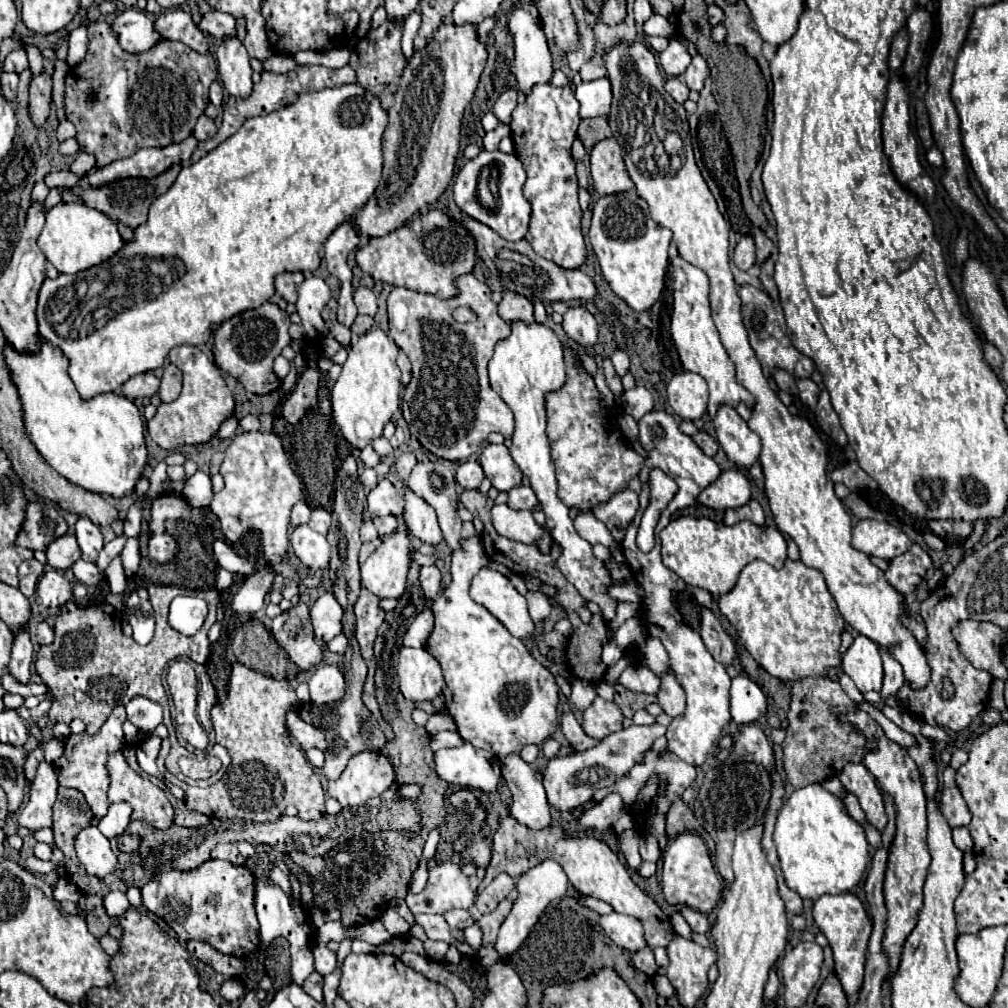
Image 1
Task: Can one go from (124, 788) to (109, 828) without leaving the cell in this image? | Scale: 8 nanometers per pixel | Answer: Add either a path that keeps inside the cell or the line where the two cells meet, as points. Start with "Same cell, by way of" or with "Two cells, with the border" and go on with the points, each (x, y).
Two cells, with the border (110, 804), (118, 803), (121, 801), (126, 801), (127, 803), (130, 803), (131, 807), (133, 808), (133, 814), (131, 815), (132, 820)

